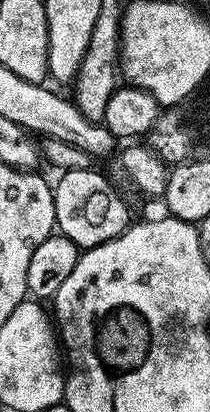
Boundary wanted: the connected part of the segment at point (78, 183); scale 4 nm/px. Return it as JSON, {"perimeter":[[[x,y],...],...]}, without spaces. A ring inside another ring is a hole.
{"perimeter":[[[74,169],[73,171],[65,171],[59,176],[60,180],[55,180],[54,190],[52,196],[54,197],[54,209],[56,210],[56,226],[59,234],[66,236],[70,241],[74,241],[74,245],[81,249],[87,249],[89,247],[97,247],[102,245],[106,241],[114,241],[114,237],[118,237],[124,232],[124,230],[130,225],[130,218],[128,219],[128,207],[124,204],[124,199],[118,192],[112,188],[112,183],[104,175],[99,175],[96,169]]]}

